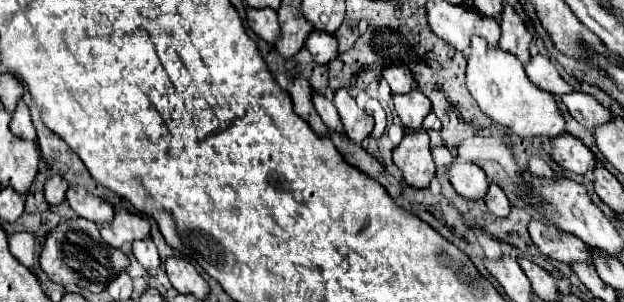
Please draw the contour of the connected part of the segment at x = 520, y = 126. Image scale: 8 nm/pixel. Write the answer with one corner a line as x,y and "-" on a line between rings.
472,36
470,48
466,50
466,86
474,100
478,102
480,110
490,116
494,122
510,128
514,134
530,138
530,136
558,136
566,132
564,118
552,98
550,92
536,88
526,72
522,62
512,56
510,52
502,52
500,48
490,48
488,42
480,36

